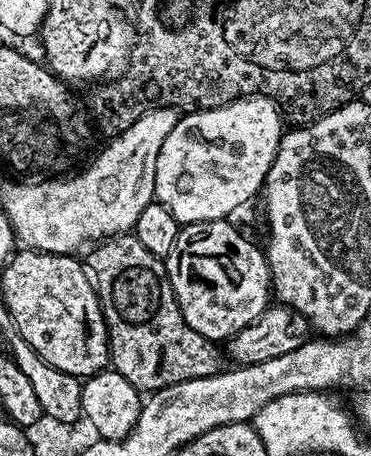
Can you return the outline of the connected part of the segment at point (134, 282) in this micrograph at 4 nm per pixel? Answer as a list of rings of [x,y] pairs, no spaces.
[[[125,234],[97,243],[91,252],[92,257],[89,258],[87,267],[94,277],[96,293],[100,295],[100,304],[104,307],[110,364],[115,372],[122,374],[122,378],[133,384],[137,392],[151,394],[159,388],[174,386],[190,378],[206,378],[221,371],[222,354],[216,350],[217,345],[204,336],[199,336],[188,325],[186,318],[182,318],[182,310],[170,286],[168,271],[165,270],[161,257],[150,254],[150,250],[146,250],[146,246],[142,246],[142,242],[138,242],[134,234]]]

